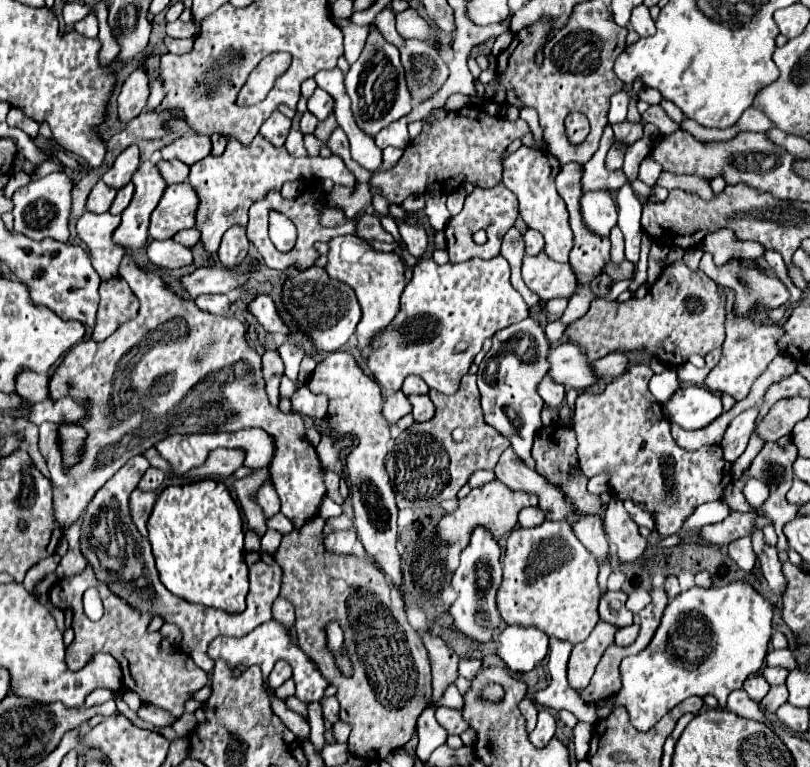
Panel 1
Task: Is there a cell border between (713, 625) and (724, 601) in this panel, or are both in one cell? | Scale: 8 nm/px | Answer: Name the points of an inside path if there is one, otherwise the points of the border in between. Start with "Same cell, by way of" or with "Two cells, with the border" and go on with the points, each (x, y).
Same cell, by way of (723, 614)

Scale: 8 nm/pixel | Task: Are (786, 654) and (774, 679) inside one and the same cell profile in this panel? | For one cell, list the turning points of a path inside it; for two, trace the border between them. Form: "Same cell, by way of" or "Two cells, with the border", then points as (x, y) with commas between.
Two cells, with the border (765, 665), (771, 667), (782, 667), (786, 668), (786, 670), (789, 671)

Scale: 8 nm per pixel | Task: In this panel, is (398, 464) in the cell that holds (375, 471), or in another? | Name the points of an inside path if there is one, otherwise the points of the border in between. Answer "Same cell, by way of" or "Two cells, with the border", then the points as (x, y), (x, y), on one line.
Two cells, with the border (392, 441), (390, 456), (387, 457), (385, 465), (392, 488), (394, 489), (397, 507), (400, 510)

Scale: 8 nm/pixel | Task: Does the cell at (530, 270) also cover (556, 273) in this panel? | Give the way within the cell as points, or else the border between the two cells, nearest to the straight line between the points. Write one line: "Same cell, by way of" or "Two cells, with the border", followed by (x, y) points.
Same cell, by way of (541, 273)

